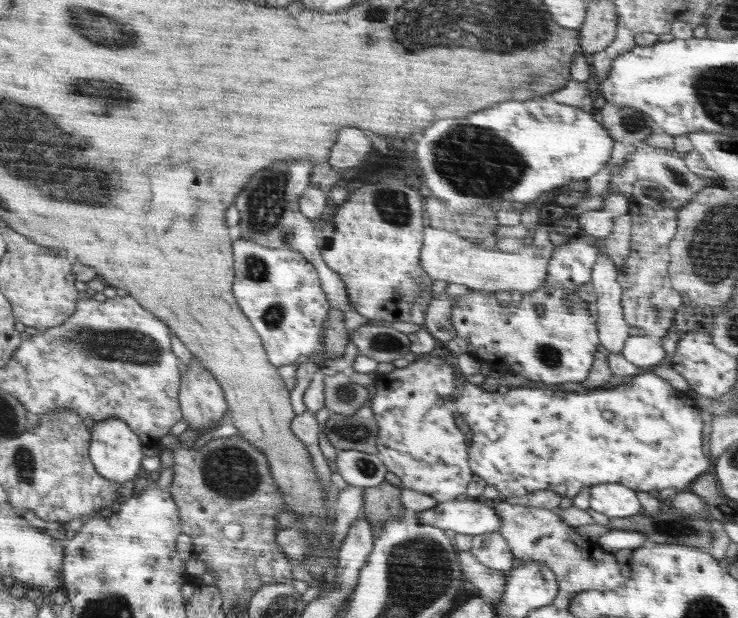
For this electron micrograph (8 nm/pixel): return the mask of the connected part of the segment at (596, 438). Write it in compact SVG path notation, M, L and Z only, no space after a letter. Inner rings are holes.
M642 370L638 376L632 378L632 382L628 382L628 384L615 384L611 383L607 387L594 388L592 390L582 390L580 392L564 392L564 394L560 394L560 390L550 390L550 388L518 388L511 387L509 391L504 394L497 393L494 391L490 393L486 391L484 388L480 387L480 385L474 385L473 383L465 382L461 385L463 388L460 391L459 398L459 412L460 416L462 416L462 420L470 426L470 430L472 431L472 443L470 448L471 455L471 468L472 472L476 473L476 476L482 477L488 484L488 486L494 486L496 490L499 491L501 499L506 499L507 497L519 497L522 495L531 494L531 492L536 492L544 489L552 489L554 493L560 494L560 498L574 498L584 486L593 487L597 484L606 484L606 483L618 483L627 485L628 488L635 490L636 492L650 490L663 490L664 488L676 488L678 492L688 492L692 488L692 484L696 482L700 478L700 476L707 475L709 472L712 472L712 468L716 466L716 460L712 458L712 456L708 456L708 444L704 444L704 428L708 428L708 420L704 420L704 408L700 408L700 403L696 404L696 400L692 399L686 392L680 391L680 388L676 388L676 384L670 384L668 381L664 380L664 376L657 376L652 373L650 370ZM604 410L610 410L610 412L614 412L614 418L612 420L606 420L602 416L602 412Z

